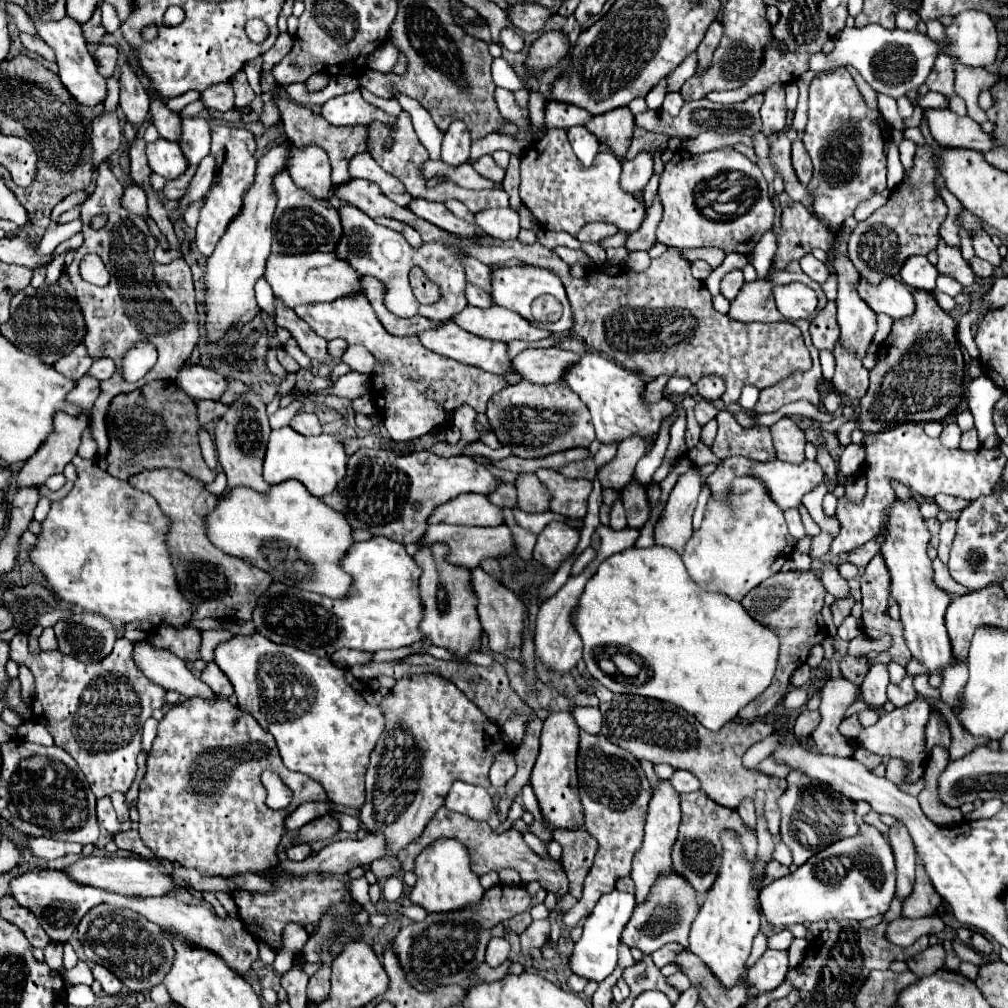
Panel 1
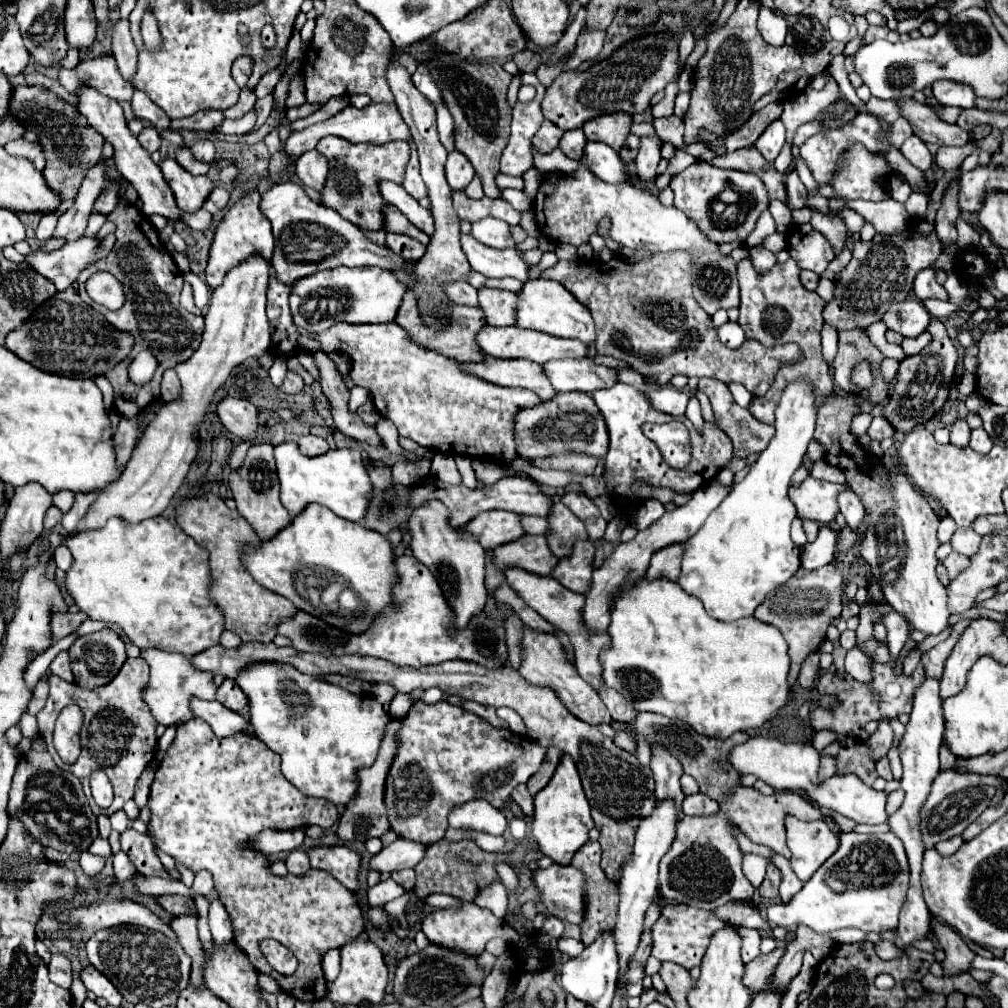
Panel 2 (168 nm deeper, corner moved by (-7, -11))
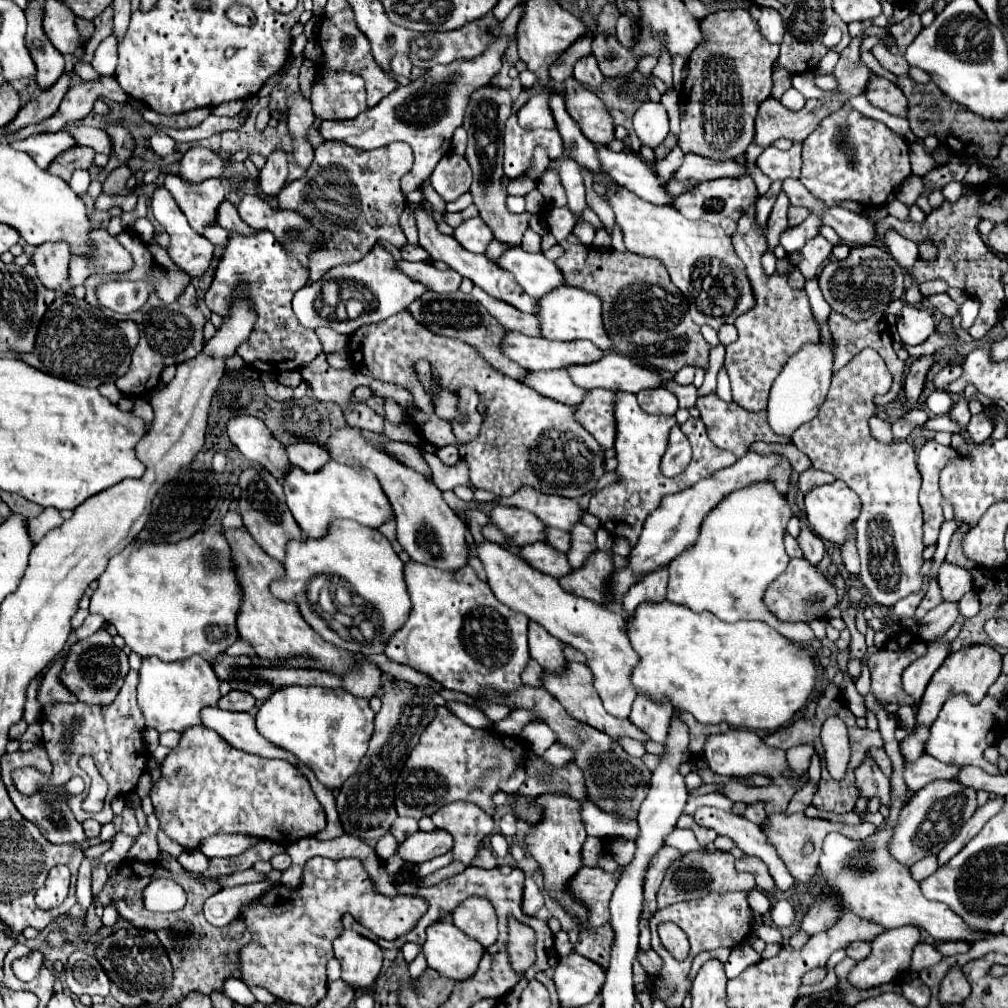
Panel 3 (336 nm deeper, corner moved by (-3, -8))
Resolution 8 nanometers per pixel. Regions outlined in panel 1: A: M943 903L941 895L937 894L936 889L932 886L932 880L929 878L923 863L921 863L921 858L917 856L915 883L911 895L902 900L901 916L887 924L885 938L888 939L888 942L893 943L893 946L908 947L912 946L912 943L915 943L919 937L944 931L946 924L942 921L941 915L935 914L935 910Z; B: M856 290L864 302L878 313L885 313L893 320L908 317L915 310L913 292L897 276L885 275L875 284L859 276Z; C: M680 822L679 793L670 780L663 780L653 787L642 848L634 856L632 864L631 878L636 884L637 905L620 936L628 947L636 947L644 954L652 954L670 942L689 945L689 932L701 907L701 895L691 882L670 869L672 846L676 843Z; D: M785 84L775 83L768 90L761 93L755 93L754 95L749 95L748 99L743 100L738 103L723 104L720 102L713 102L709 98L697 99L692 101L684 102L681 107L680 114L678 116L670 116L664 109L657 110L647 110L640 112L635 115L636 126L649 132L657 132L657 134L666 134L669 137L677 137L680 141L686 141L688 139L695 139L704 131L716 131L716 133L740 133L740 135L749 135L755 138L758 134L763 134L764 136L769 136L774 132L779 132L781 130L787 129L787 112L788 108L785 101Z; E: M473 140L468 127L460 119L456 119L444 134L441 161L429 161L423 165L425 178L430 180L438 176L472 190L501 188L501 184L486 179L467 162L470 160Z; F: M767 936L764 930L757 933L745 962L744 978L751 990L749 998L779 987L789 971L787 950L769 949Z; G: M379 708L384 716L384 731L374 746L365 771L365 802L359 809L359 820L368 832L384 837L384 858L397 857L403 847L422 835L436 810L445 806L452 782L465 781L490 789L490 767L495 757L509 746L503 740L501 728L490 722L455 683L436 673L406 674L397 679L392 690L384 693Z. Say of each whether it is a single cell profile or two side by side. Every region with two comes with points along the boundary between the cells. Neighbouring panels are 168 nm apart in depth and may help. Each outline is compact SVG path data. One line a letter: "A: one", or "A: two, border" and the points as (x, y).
A: two, border (934, 914), (919, 917), (901, 916)
B: one
C: two, border (669, 869), (662, 871), (653, 880), (647, 894), (641, 901), (637, 902)
D: two, border (763, 94), (762, 103), (759, 108), (761, 133)
E: two, border (441, 161), (443, 160), (451, 166), (467, 162)
F: two, border (768, 947), (756, 960), (746, 971)
G: one

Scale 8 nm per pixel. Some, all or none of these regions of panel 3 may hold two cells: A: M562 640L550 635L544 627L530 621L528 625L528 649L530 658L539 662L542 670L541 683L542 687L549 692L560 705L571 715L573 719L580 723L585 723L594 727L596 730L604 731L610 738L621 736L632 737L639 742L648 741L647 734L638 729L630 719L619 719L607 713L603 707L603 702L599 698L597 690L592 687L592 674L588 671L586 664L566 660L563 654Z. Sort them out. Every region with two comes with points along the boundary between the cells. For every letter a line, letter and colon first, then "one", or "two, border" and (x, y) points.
A: two, border (566, 660), (565, 665), (559, 672), (546, 668), (543, 669)

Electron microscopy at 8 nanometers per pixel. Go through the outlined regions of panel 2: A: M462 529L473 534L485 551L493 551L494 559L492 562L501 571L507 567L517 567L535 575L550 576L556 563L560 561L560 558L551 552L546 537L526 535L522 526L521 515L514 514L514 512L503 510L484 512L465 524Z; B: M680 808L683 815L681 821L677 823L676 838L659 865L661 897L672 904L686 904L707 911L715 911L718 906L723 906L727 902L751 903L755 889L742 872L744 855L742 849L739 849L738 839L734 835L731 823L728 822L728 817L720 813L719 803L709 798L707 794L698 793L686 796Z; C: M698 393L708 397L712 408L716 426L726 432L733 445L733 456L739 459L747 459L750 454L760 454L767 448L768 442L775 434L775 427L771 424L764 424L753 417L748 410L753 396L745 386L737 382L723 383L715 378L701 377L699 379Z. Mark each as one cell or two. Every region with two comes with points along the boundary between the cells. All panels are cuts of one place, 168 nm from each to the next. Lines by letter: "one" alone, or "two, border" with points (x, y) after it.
A: two, border (525, 535), (509, 543), (498, 545), (492, 550)
B: two, border (719, 813), (709, 816), (683, 814)
C: two, border (727, 383), (726, 385), (732, 398), (739, 405), (747, 409)

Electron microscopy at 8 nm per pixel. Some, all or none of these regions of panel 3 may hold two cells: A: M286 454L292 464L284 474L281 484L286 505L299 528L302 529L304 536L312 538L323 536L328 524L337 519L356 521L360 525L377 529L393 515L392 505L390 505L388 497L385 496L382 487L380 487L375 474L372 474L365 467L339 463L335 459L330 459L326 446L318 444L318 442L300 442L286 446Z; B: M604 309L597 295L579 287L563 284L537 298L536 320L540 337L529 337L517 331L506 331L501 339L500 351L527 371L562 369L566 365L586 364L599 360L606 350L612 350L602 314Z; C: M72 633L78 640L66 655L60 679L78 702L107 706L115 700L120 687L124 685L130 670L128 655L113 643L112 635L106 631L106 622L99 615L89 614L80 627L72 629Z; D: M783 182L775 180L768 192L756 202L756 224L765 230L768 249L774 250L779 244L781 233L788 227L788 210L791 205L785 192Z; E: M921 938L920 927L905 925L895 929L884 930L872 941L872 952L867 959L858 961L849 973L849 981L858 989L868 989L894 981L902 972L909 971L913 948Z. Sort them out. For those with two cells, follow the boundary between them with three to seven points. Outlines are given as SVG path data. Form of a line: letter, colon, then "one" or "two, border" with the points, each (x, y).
A: two, border (329, 457), (317, 470), (313, 471), (304, 470), (300, 466), (292, 464)
B: two, border (540, 336), (556, 340), (587, 339), (604, 351)
C: two, border (105, 627), (100, 627), (90, 635), (78, 640)
D: two, border (781, 189), (769, 213), (765, 229)
E: one

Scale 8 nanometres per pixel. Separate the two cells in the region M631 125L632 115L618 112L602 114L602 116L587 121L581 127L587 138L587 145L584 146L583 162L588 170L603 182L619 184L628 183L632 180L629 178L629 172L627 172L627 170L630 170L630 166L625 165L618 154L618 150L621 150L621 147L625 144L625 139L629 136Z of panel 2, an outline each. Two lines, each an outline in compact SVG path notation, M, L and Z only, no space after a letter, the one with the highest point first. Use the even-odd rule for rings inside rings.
M618 112L593 118L584 123L581 130L585 133L587 141L603 142L618 151L624 146L631 125L632 115Z
M590 142L584 146L584 159L588 170L597 178L609 184L631 182L629 178L630 166L619 157L618 151L603 142Z

